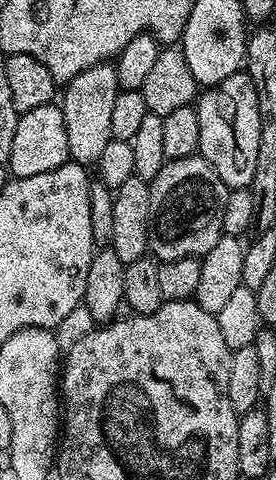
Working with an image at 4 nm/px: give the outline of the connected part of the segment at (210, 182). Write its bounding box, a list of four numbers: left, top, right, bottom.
[148,154,230,263]

